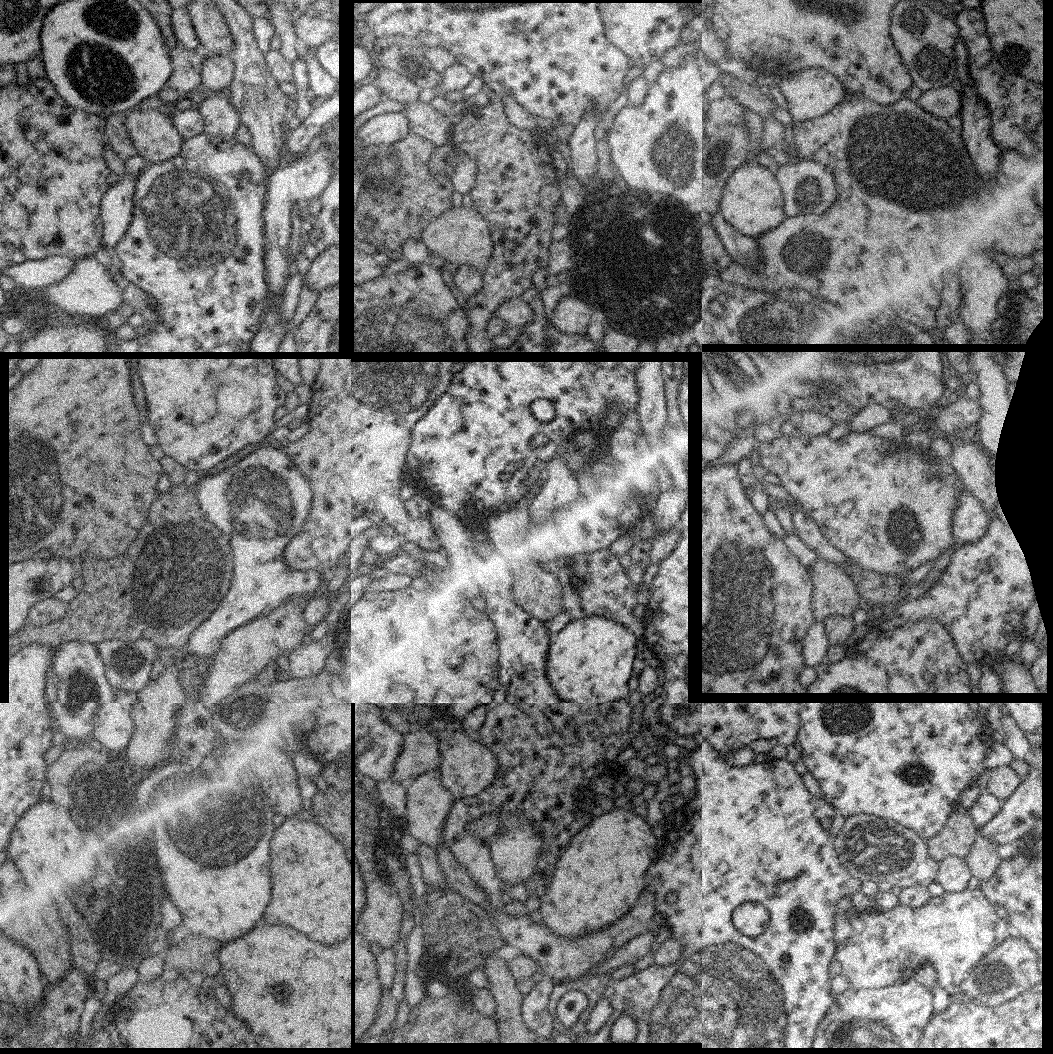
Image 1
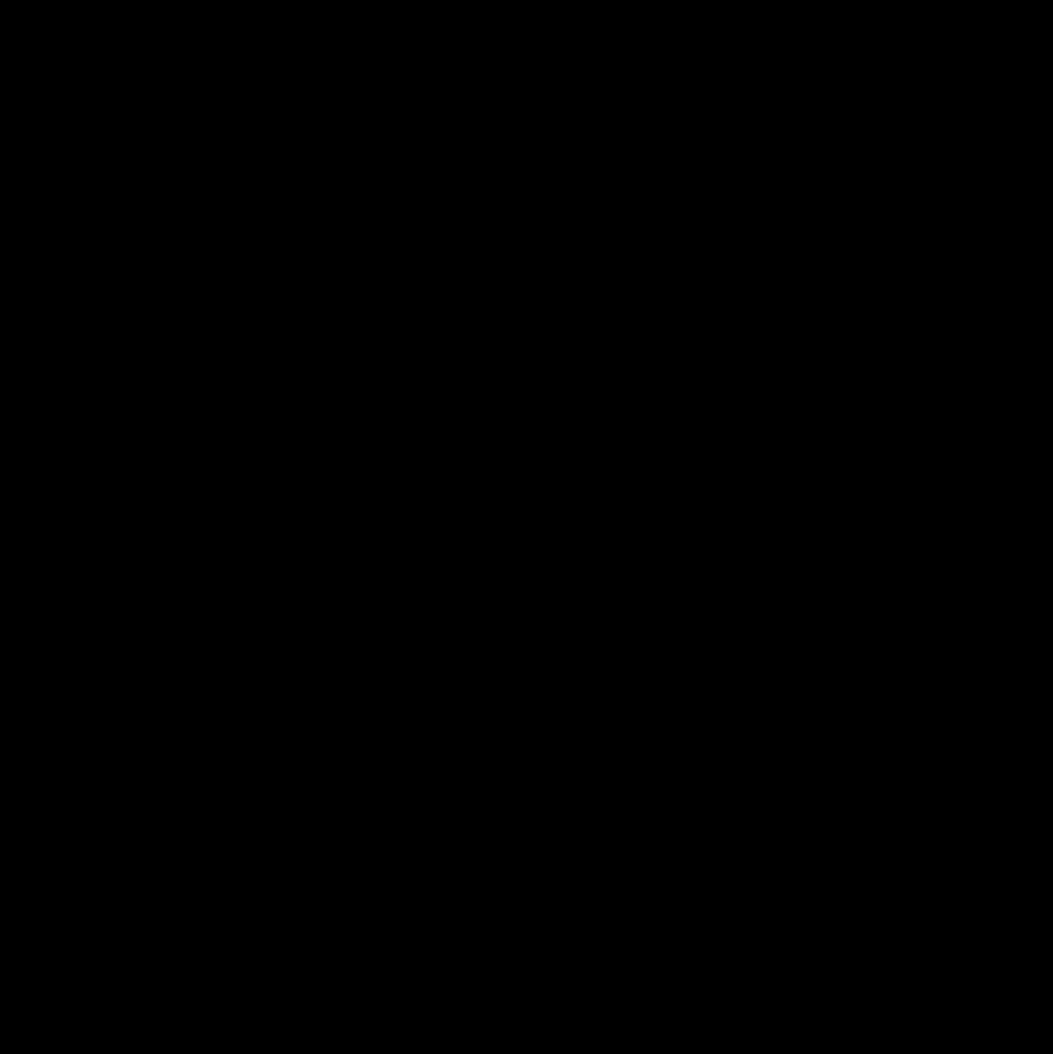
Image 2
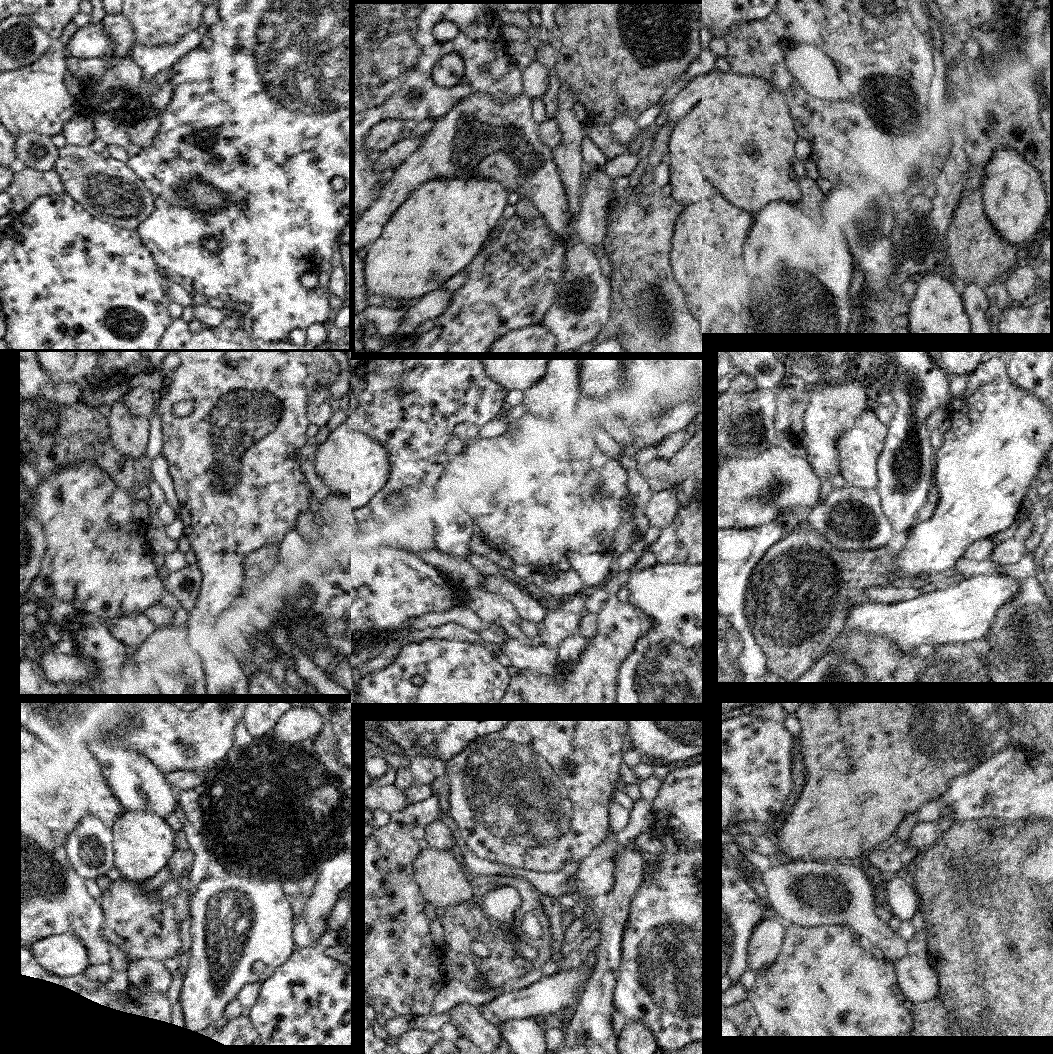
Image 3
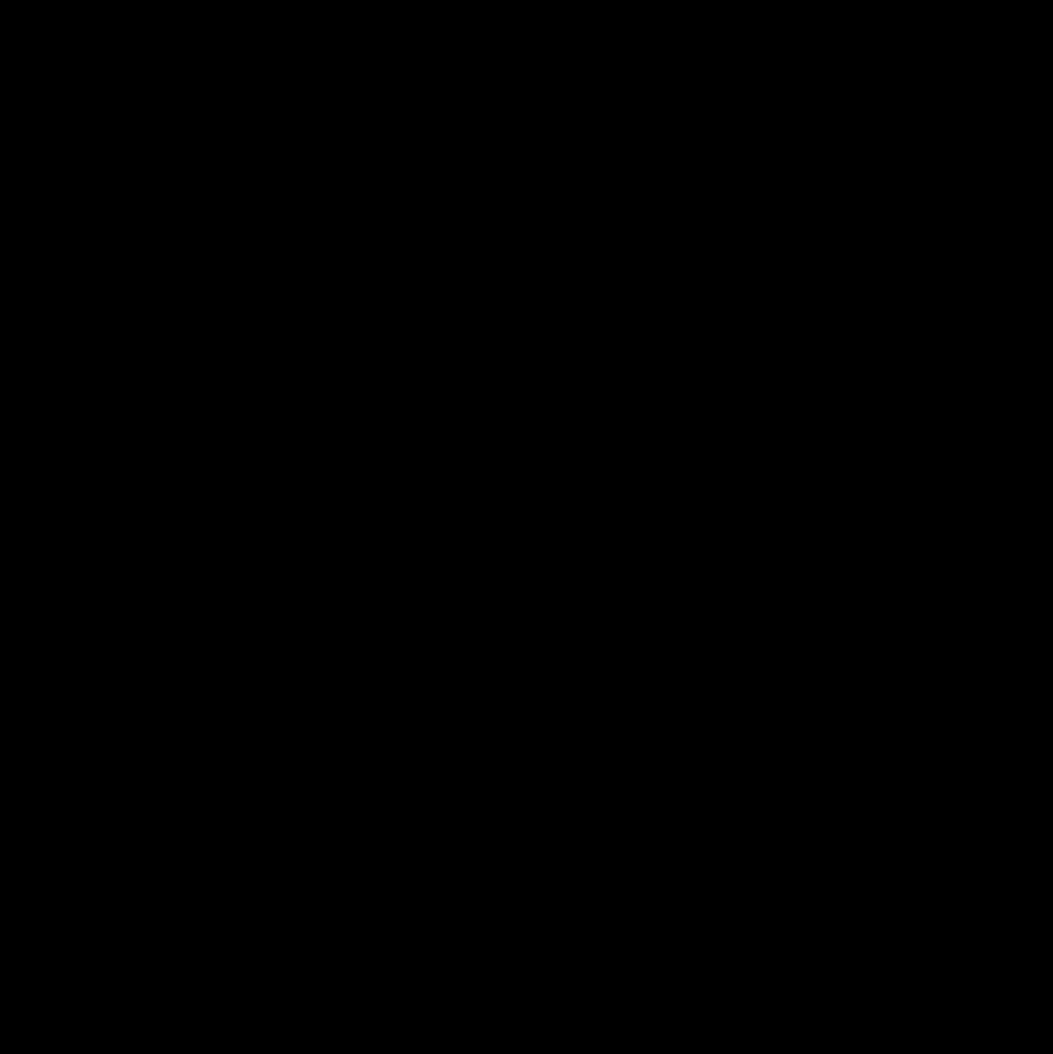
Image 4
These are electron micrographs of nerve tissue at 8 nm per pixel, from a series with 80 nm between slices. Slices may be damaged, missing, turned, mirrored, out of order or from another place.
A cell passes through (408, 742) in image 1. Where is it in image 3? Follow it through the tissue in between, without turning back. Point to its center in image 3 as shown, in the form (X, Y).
(554, 394)

